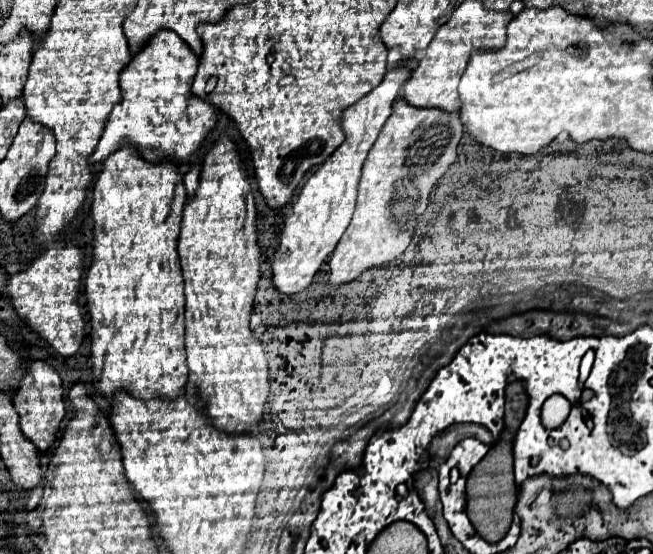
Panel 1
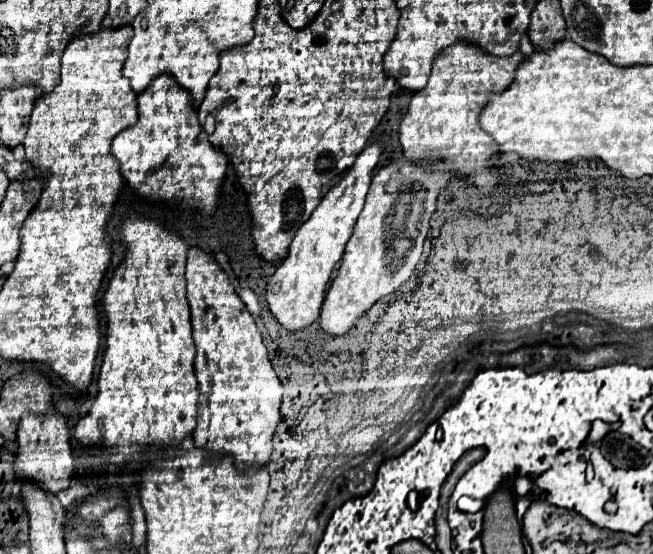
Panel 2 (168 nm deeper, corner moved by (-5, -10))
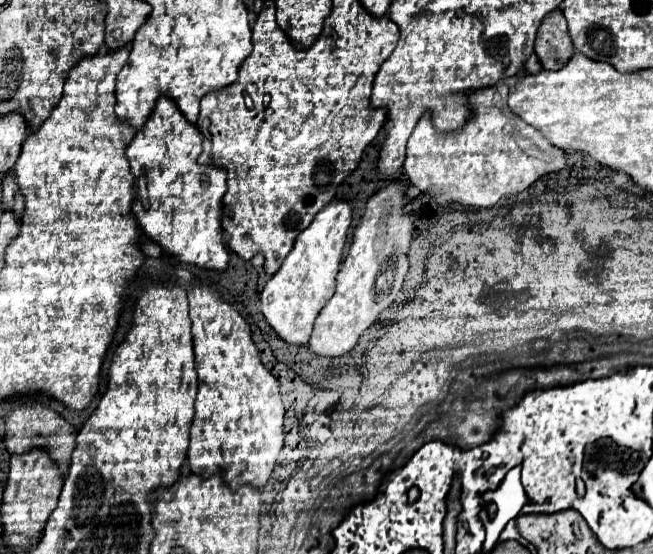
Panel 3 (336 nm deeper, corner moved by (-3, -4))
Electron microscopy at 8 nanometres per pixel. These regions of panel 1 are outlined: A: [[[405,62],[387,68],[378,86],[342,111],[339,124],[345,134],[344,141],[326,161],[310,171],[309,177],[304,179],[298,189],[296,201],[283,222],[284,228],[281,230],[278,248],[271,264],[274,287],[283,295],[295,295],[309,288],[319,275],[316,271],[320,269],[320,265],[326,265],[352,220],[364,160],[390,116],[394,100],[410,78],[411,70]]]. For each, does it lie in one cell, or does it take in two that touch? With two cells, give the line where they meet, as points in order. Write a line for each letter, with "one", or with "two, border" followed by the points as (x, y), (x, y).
A: one

